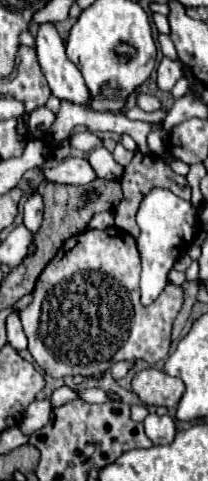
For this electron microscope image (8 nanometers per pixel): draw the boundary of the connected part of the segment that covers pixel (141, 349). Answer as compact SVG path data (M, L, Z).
M84 230L78 236L66 240L66 244L56 252L54 260L38 276L32 290L32 302L20 312L24 332L28 336L28 350L38 362L38 366L54 376L94 376L100 378L118 360L144 360L154 364L164 360L170 350L172 324L184 304L182 286L169 284L165 294L158 296L150 306L140 304L140 254L134 238L128 232L110 230Z

